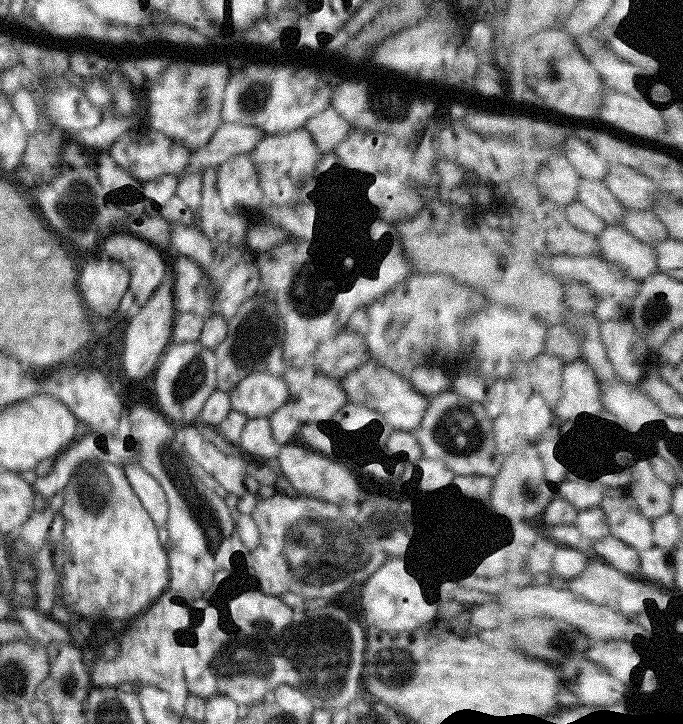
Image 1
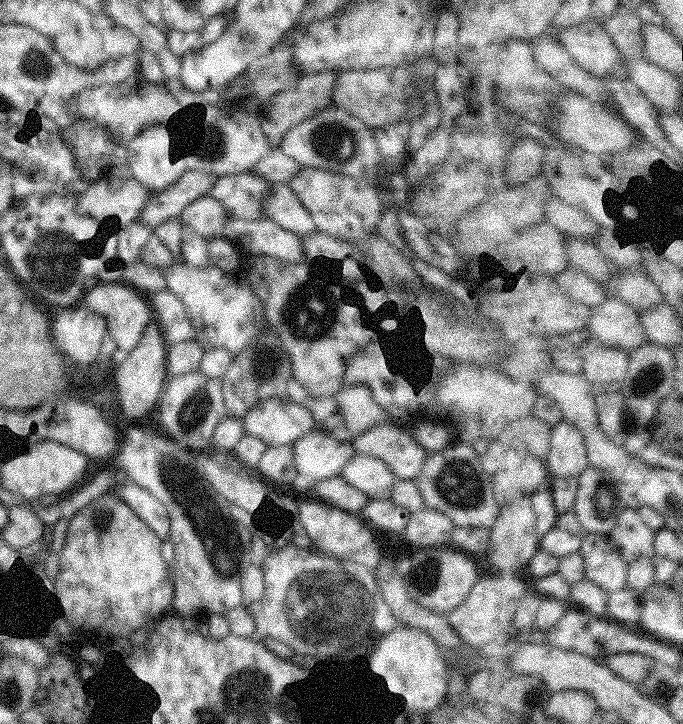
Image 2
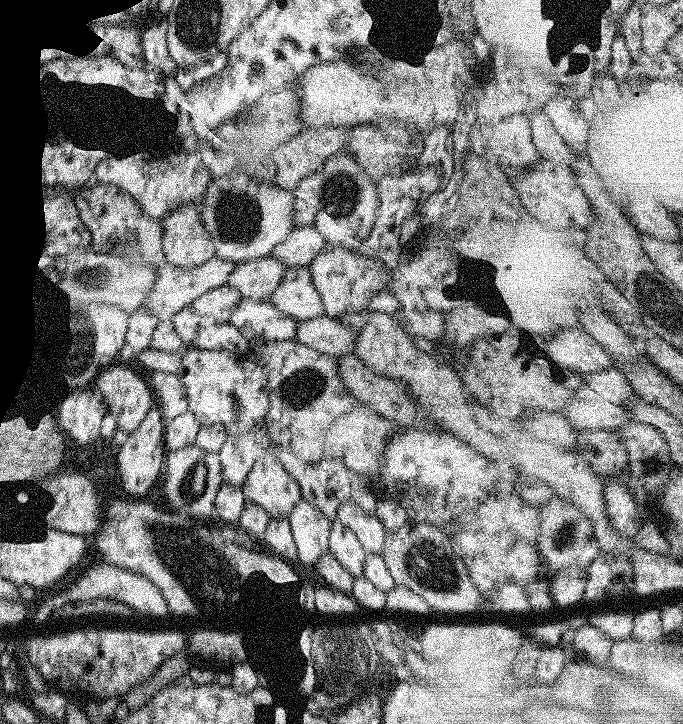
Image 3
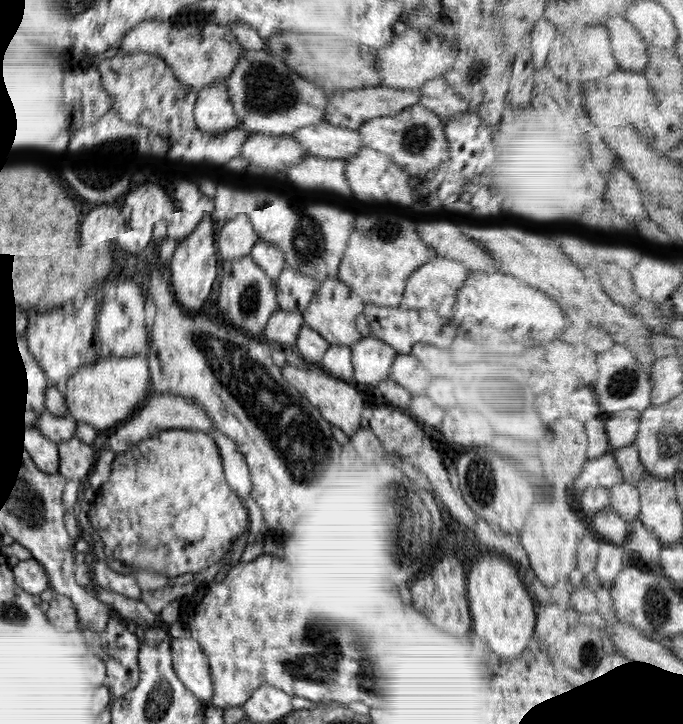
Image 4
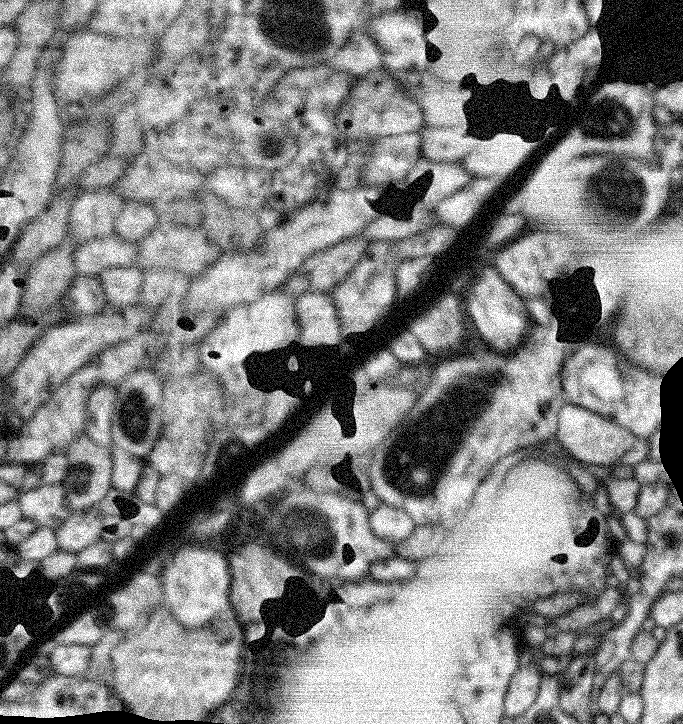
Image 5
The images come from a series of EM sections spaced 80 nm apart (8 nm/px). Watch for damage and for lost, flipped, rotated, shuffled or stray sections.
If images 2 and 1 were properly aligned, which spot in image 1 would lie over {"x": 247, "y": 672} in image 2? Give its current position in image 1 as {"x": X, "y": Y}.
{"x": 257, "y": 620}

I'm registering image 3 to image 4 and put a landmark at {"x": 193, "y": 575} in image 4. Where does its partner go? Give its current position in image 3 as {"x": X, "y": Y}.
{"x": 130, "y": 699}

